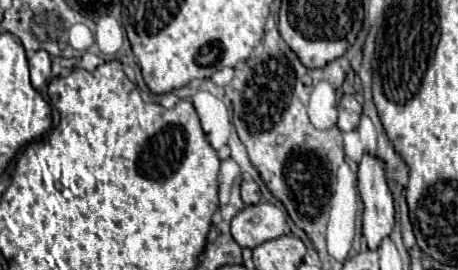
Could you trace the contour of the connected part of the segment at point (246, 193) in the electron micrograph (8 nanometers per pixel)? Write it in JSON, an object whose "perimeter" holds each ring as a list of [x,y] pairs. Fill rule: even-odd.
{"perimeter":[[[245,179],[243,185],[241,185],[241,199],[245,205],[255,205],[261,201],[261,191],[259,191],[259,185],[253,181],[253,179]]]}

